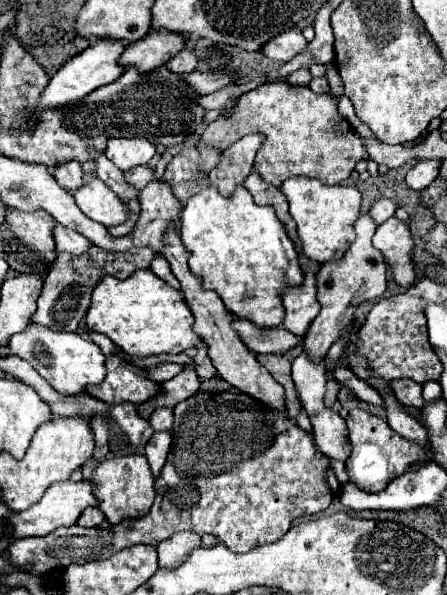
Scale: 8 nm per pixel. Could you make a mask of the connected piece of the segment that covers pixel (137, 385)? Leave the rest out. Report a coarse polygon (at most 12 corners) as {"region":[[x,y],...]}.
{"region":[[118,355],[88,395],[108,403],[144,403],[162,387]]}

